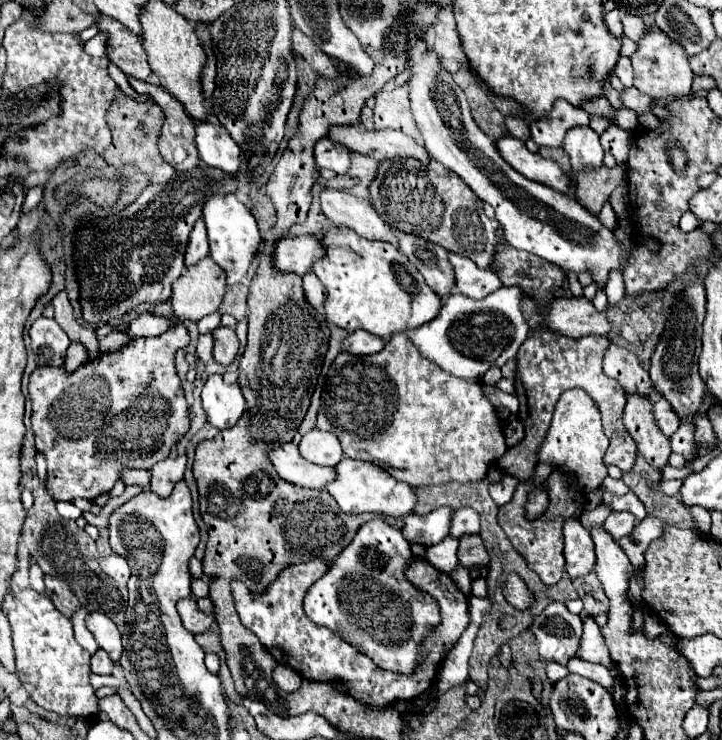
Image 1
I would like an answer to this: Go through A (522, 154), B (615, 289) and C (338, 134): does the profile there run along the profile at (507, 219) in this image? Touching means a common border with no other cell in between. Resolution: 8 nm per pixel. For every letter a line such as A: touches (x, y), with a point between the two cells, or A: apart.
A: touches (526, 176)
B: touches (608, 275)
C: touches (426, 150)

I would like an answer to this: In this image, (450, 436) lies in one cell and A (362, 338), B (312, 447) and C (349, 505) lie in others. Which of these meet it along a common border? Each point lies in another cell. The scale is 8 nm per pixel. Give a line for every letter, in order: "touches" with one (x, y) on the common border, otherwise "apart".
A: touches (362, 355)
B: touches (336, 436)
C: touches (384, 470)

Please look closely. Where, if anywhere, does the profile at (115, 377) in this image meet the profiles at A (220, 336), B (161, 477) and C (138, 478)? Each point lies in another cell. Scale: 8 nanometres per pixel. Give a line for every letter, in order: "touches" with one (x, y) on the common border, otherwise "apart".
A: apart
B: touches (158, 462)
C: touches (135, 469)

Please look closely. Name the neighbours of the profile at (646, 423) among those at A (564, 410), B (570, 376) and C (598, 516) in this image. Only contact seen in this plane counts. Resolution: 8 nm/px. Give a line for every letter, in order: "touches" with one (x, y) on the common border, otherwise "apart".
A: apart
B: touches (625, 426)
C: apart

